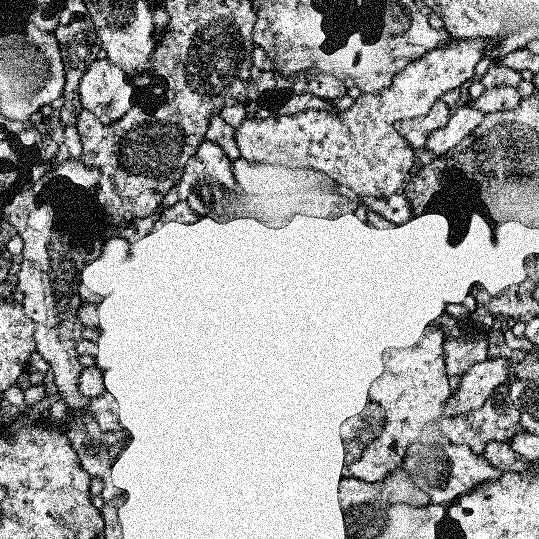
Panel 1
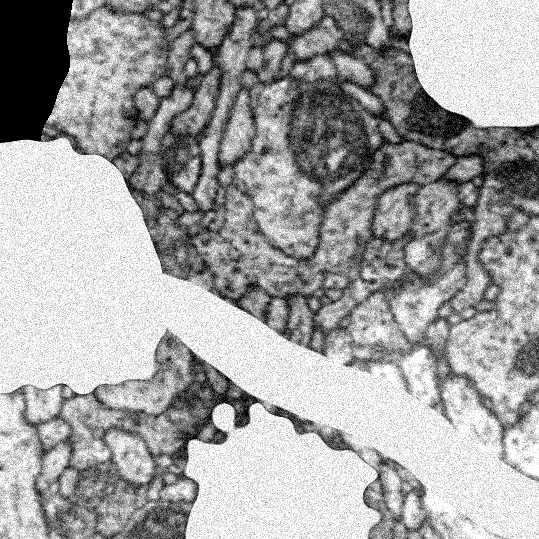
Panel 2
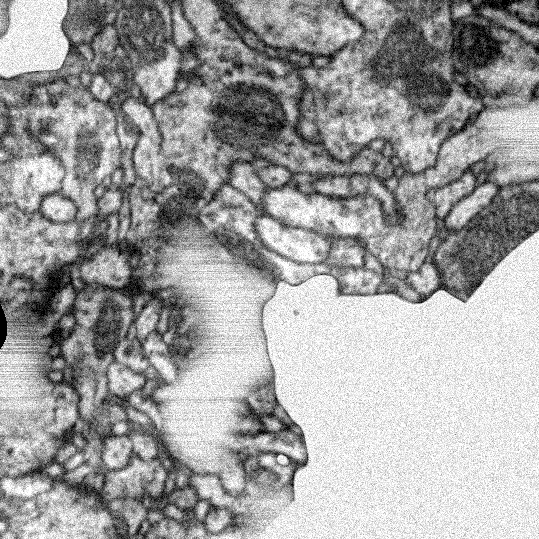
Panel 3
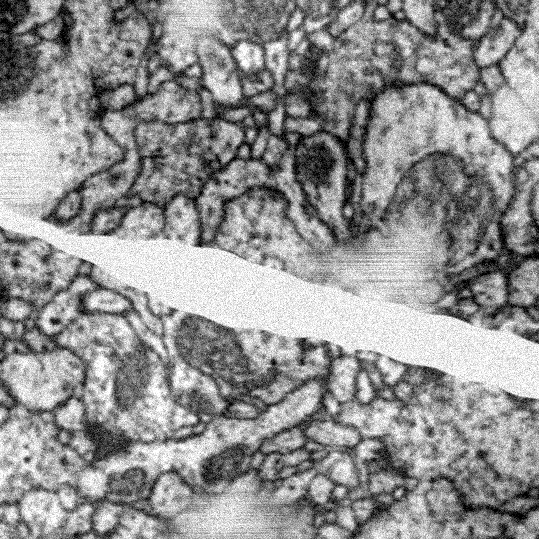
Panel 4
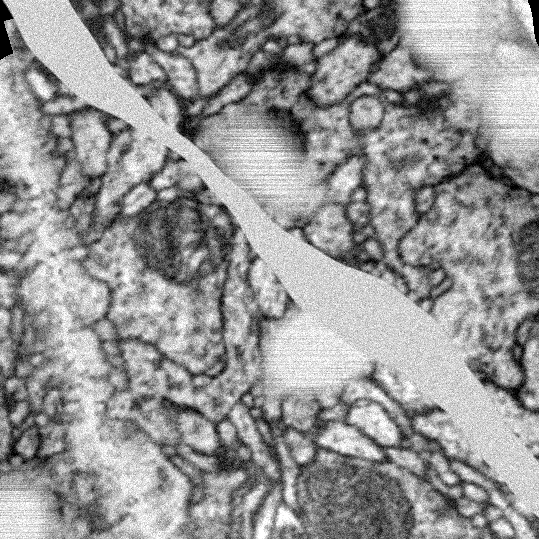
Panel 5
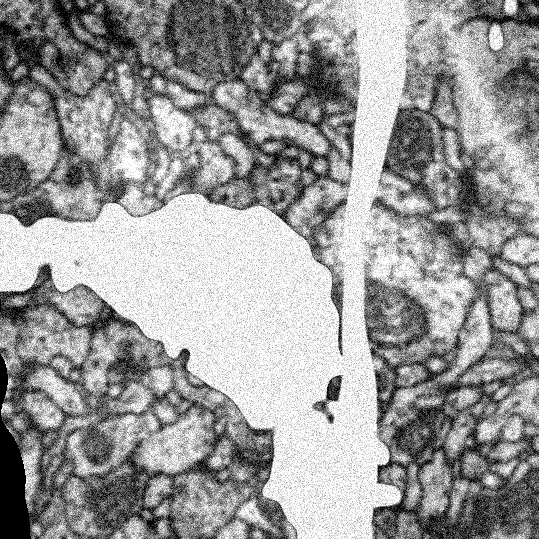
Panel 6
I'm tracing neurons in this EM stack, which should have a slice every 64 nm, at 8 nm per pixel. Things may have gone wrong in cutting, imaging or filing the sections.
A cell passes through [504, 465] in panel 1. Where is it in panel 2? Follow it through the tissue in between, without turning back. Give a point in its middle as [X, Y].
[52, 433]

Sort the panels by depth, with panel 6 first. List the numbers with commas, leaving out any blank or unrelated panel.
6, 4, 5, 2, 3, 1

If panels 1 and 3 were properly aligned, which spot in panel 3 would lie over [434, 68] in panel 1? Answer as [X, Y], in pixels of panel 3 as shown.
[467, 141]

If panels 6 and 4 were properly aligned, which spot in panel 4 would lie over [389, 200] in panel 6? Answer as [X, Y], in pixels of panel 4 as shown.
[278, 204]

